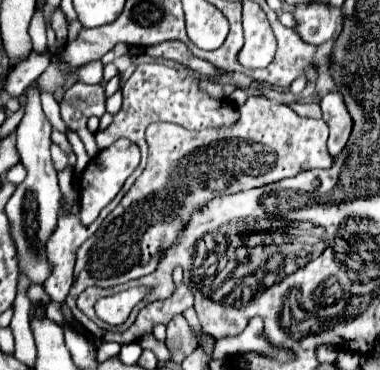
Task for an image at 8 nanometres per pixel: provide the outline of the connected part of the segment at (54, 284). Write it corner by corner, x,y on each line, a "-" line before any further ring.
117,196
109,206
103,208
93,224
83,226
80,221
79,205
77,205
79,203
78,197
76,204
72,207
70,212
59,216
57,226
46,243
46,254
47,260
51,266
51,275
45,280
45,292
49,294
49,304
47,304
47,308
45,308
45,314
49,316
51,322
59,324
61,328
67,326
67,320
65,320
65,316
63,316
63,312
61,312
61,306
65,304
65,298
67,298
69,288
71,288
71,284
73,284
73,262
75,262
75,252
77,252
77,248
79,248
91,234
95,234
103,220
107,217
107,214
119,204
119,200
121,200
121,196

